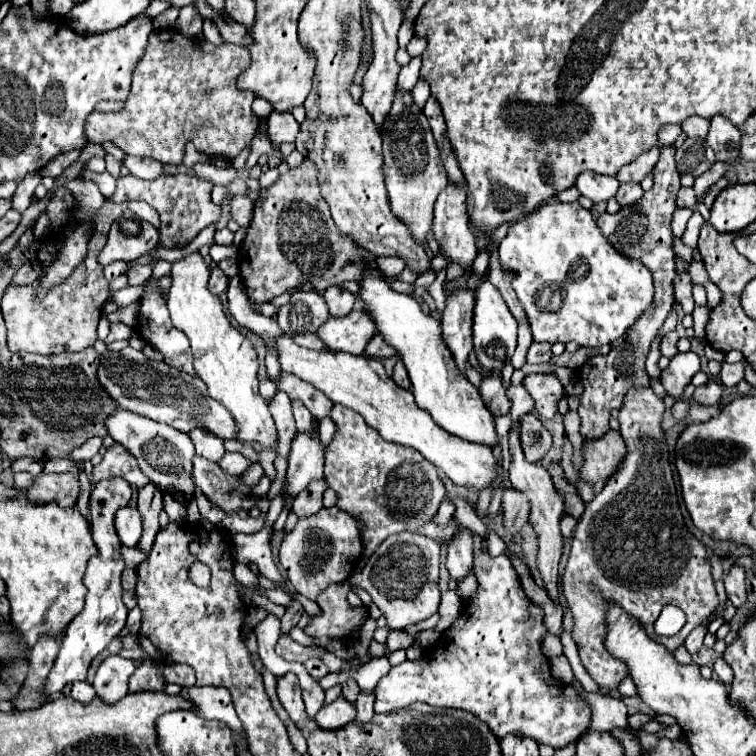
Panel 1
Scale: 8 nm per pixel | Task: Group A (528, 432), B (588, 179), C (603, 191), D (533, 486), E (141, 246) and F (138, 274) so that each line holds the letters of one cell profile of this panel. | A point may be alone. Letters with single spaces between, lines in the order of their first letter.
A
B C
D
E
F

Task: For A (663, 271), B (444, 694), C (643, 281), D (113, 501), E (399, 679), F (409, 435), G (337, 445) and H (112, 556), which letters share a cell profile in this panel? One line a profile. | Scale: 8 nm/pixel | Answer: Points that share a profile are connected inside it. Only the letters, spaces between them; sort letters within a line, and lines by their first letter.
A
B E
C
D H
F
G

